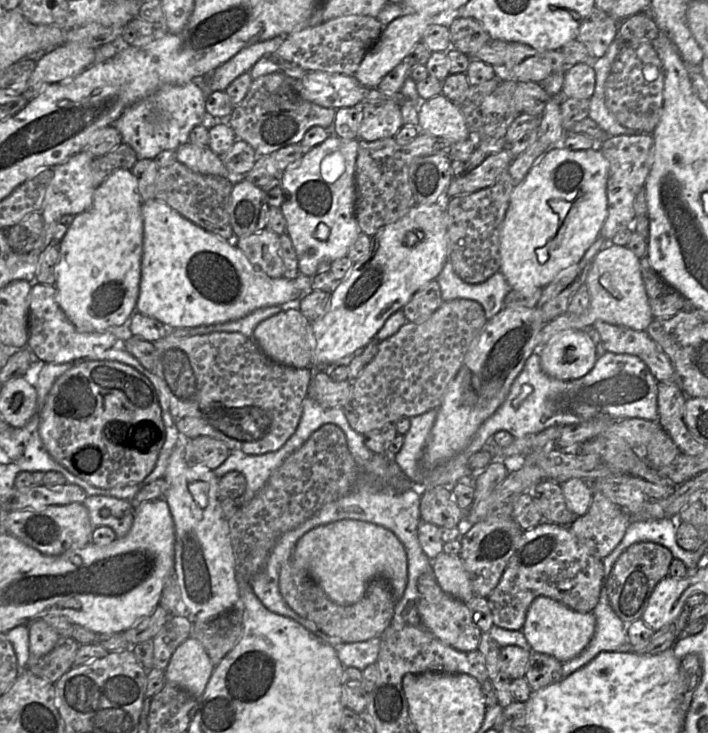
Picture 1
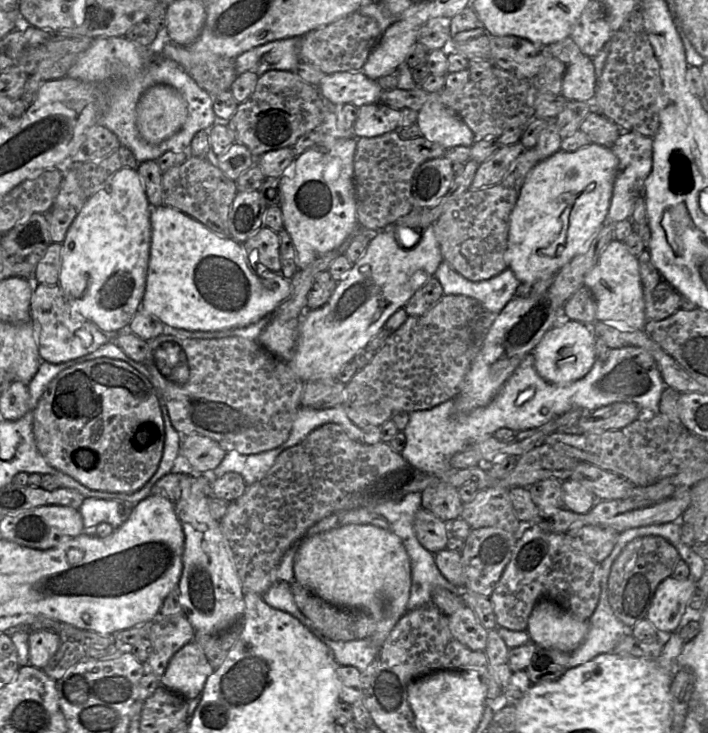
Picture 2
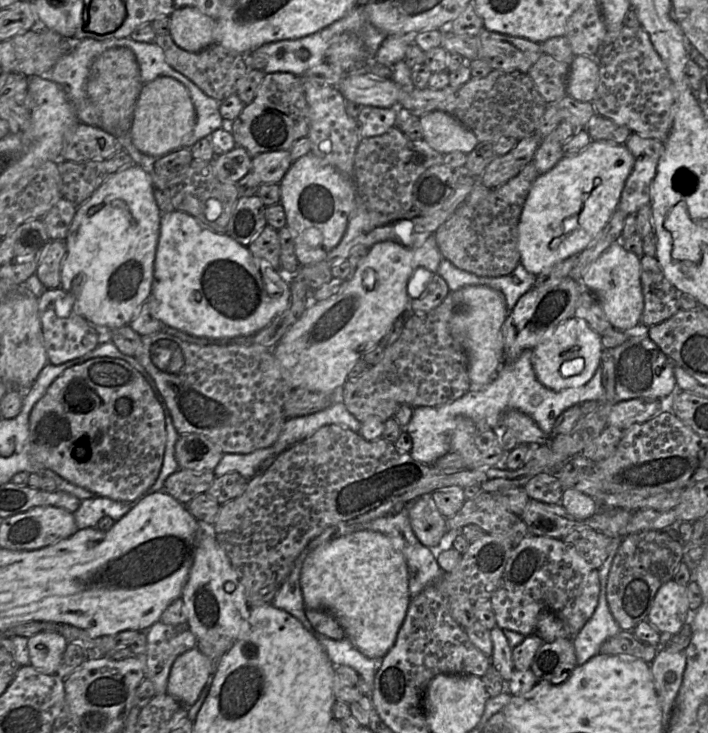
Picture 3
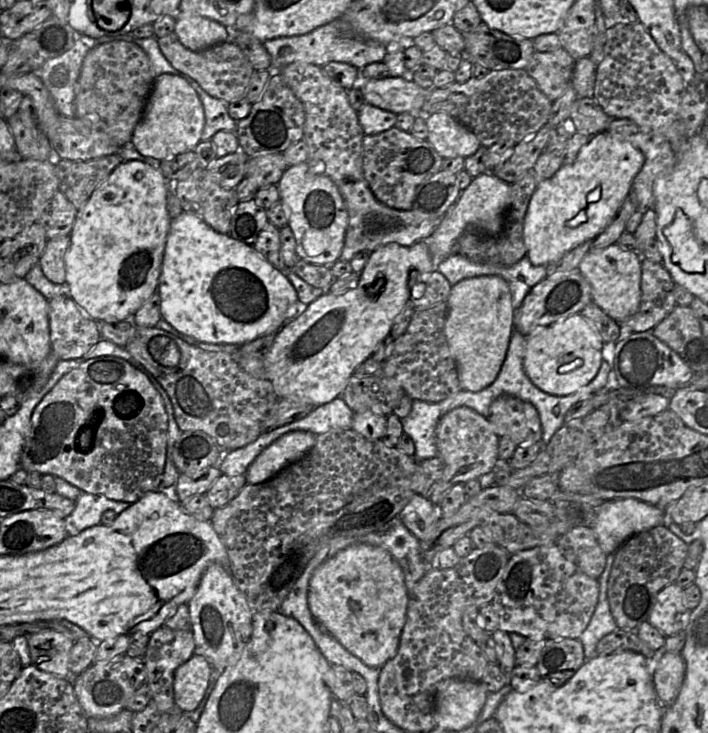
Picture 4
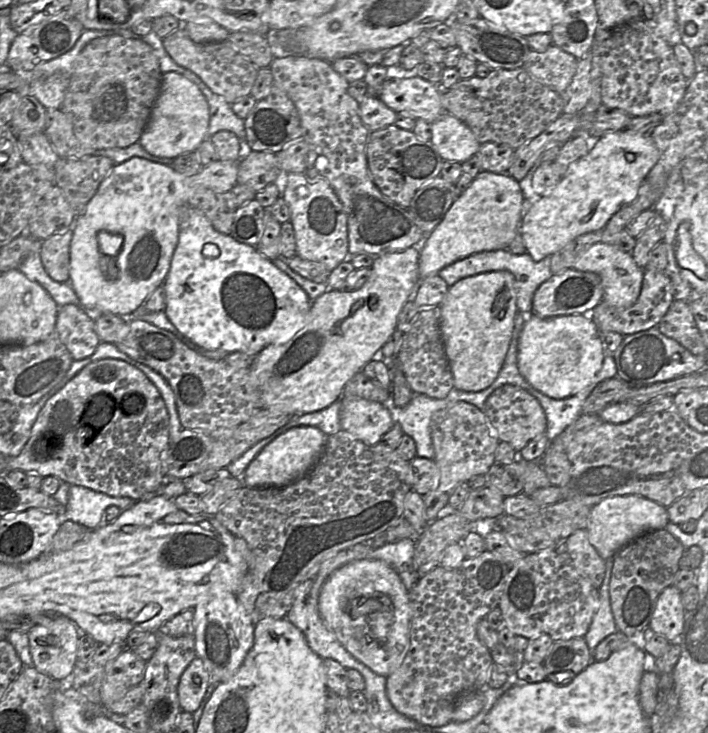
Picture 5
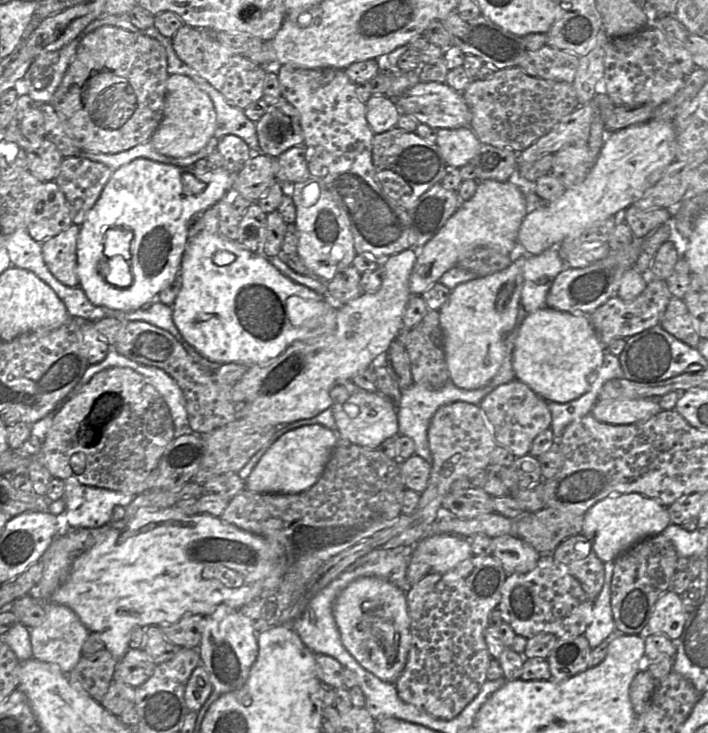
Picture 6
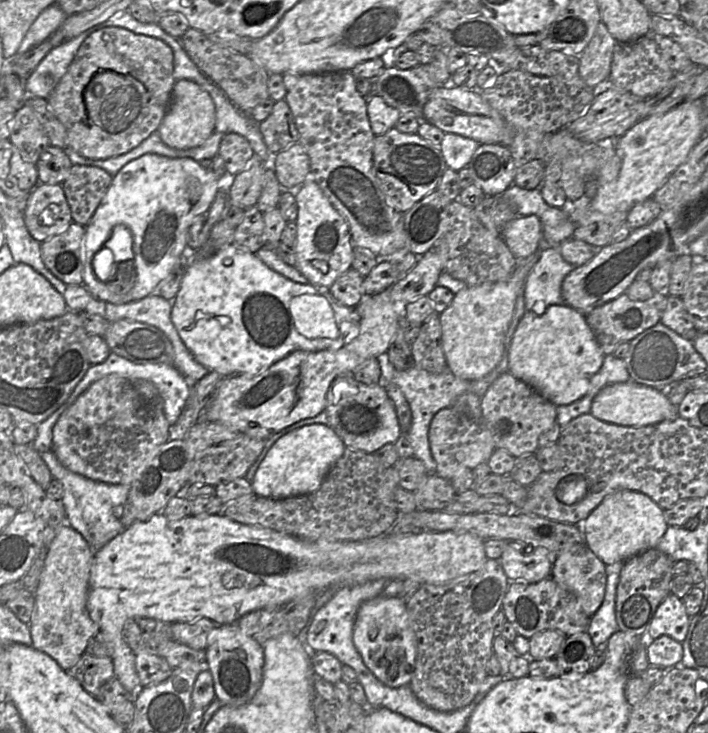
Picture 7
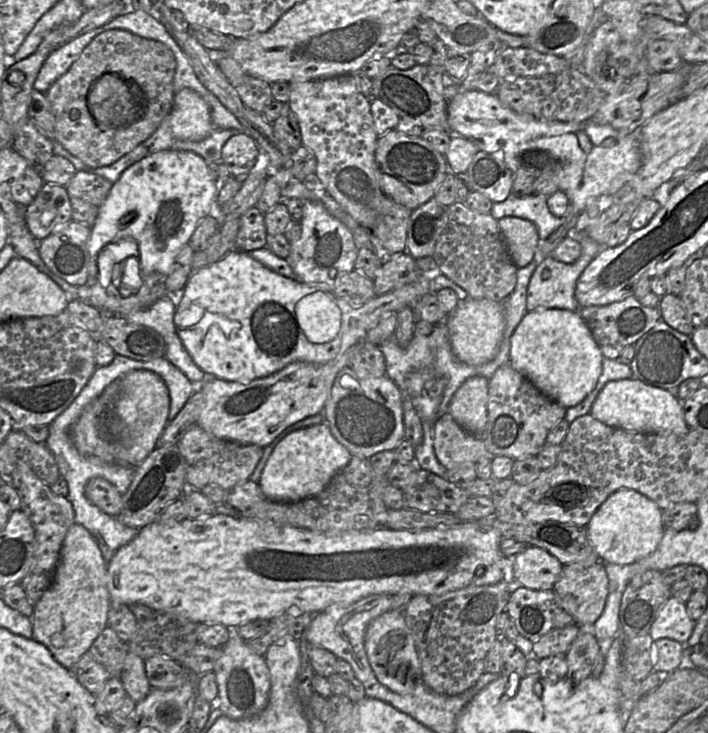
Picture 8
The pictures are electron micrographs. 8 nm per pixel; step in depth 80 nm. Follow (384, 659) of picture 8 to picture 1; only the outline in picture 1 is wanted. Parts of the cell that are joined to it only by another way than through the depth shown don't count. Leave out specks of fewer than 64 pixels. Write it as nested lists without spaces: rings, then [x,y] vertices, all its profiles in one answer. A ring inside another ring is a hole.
[[[344,519],[312,528],[293,549],[292,561],[338,604],[354,604],[362,599],[367,584],[375,578],[386,580],[399,600],[407,585],[407,555],[397,536],[384,526]]]

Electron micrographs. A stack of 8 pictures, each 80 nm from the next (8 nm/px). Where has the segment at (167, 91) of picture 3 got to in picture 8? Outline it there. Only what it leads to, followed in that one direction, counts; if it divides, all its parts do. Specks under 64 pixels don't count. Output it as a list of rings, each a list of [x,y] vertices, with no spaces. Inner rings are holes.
[[[190,88],[174,94],[169,117],[172,134],[179,140],[201,141],[213,128],[208,104]]]

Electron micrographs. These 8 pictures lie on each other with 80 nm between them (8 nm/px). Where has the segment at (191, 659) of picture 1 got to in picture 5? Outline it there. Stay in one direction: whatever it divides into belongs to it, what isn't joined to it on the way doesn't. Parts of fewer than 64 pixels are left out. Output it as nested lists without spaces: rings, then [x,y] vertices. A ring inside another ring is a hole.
[[[195,657],[182,673],[178,684],[178,698],[182,711],[195,712],[208,689],[210,676],[203,661]]]

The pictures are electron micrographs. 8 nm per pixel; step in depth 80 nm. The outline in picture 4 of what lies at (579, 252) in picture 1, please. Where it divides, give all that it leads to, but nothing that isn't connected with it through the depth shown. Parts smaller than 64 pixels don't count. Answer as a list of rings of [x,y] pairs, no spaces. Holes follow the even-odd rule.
[[[605,131],[590,137],[573,163],[562,165],[551,178],[538,183],[529,202],[523,225],[526,256],[531,264],[546,266],[559,260],[578,245],[597,238],[630,194],[633,179],[643,167],[644,160],[643,153],[629,141],[618,140]]]

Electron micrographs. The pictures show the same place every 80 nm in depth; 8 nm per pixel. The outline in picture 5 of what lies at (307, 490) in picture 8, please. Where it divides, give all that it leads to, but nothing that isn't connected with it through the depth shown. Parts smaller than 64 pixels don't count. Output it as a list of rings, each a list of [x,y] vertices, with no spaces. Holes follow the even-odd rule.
[[[300,426],[289,429],[269,443],[249,464],[241,477],[251,488],[283,487],[306,475],[323,452],[327,435],[319,428]]]

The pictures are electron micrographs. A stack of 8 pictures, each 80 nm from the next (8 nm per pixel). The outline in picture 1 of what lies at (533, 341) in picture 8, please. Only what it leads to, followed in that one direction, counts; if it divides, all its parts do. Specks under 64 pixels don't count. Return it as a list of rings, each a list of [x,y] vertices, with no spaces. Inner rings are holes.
[[[568,329],[538,348],[542,371],[558,380],[586,375],[597,360],[595,347],[583,330]]]

